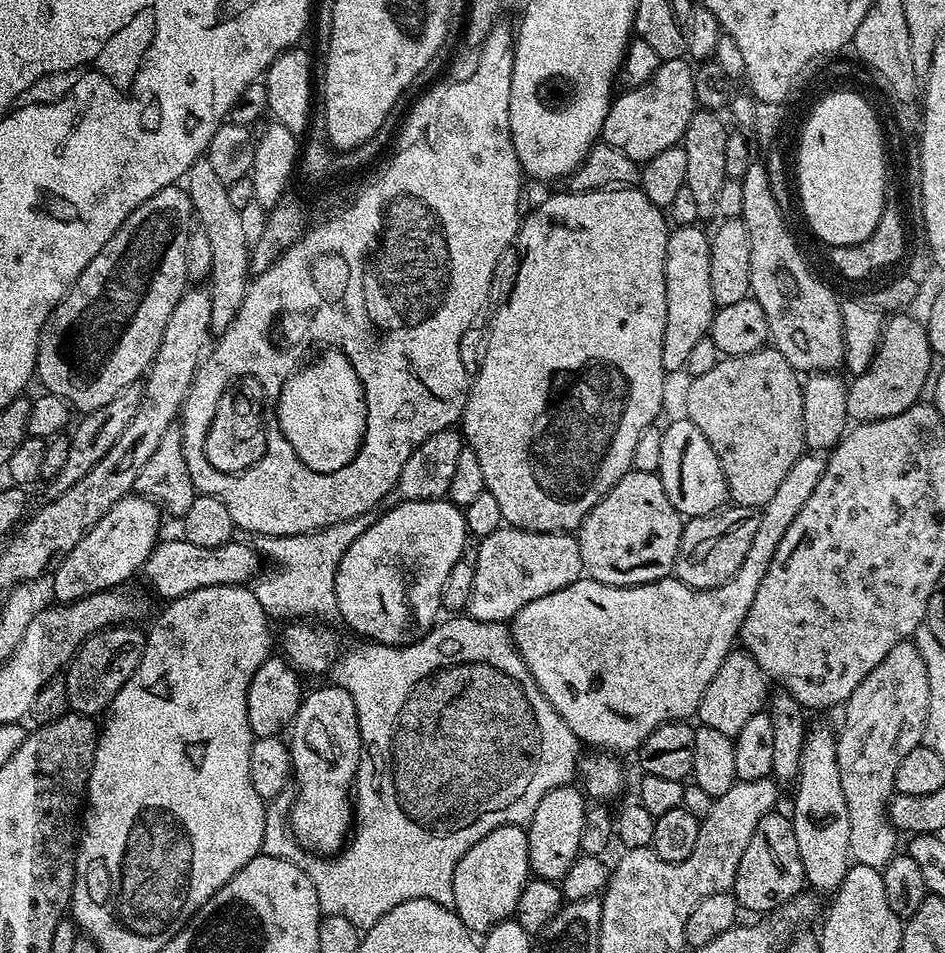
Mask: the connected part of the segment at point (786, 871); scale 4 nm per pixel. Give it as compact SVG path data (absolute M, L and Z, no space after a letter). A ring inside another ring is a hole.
M780 810L767 812L758 822L750 843L746 846L746 854L742 854L742 862L738 862L738 874L734 878L731 891L736 897L737 905L748 912L764 912L760 914L772 914L786 903L793 900L795 896L805 891L806 881L804 878L804 867L802 866L802 854L798 854L798 842L794 838L794 826L787 815L784 816Z

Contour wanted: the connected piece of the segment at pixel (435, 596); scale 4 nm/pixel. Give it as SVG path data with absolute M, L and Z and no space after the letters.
M447 498L442 500L405 500L403 504L391 505L387 512L377 515L376 521L365 532L358 534L358 538L354 538L354 542L350 542L346 554L342 554L342 558L338 562L338 570L336 571L336 610L339 619L341 621L344 619L358 635L364 636L360 638L367 638L369 641L378 644L395 644L399 646L401 644L413 644L415 640L421 640L426 633L433 631L434 625L437 623L436 615L441 615L442 582L446 582L447 576L450 575L450 566L457 564L465 555L464 543L467 540L470 540L470 533L464 521L464 513L460 507Z

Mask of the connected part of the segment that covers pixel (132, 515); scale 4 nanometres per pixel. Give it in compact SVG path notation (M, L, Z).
M129 494L114 502L96 525L90 529L66 554L66 558L51 573L52 592L60 602L81 600L95 592L106 592L121 587L123 580L143 569L148 555L161 539L160 516L162 509L159 504L148 500L145 496Z

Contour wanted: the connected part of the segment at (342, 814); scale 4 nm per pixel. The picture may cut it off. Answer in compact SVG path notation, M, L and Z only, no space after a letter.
M305 699L300 705L300 709L296 712L296 718L290 725L290 733L292 732L292 740L290 739L290 747L292 749L292 770L294 773L295 783L300 783L300 796L298 792L298 799L293 803L291 812L288 813L288 822L292 829L292 834L296 838L297 844L309 854L319 854L321 856L333 857L337 855L345 847L346 841L350 836L350 829L354 824L354 804L350 799L350 793L353 791L356 778L356 772L360 768L360 727L358 726L358 718L354 714L347 714L348 716L331 716L326 709L320 708L320 704L316 700Z

